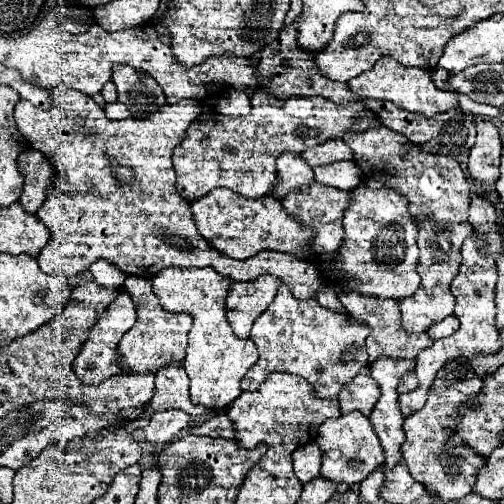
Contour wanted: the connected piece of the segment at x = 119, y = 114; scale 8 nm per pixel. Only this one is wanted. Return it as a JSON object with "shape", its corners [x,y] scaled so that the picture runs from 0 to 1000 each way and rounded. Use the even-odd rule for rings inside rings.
{"shape":[[[228,200],[228,204],[208,208],[208,228],[212,228],[220,240],[228,240],[228,236],[252,236],[252,232],[256,232],[256,216],[252,216],[244,204]]]}

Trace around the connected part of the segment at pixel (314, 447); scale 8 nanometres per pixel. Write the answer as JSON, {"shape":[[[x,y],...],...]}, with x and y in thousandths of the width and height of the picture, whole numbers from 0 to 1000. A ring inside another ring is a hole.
{"shape":[[[625,873],[613,875],[577,903],[581,907],[581,927],[585,942],[597,958],[617,954],[621,946],[633,946],[633,927],[637,927],[637,893]]]}

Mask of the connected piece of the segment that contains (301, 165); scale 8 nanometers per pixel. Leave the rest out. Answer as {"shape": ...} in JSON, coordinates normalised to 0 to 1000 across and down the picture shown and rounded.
{"shape":[[[593,308],[550,312],[550,371],[534,383],[546,395],[569,391],[577,379],[605,379],[621,363],[621,335]]]}

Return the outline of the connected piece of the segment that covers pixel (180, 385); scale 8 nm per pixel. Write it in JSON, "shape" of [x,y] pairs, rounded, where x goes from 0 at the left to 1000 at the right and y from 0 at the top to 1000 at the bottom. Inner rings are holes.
{"shape":[[[331,728],[331,736],[315,736],[308,750],[308,784],[280,812],[280,827],[300,827],[304,819],[359,812],[375,823],[411,819],[407,808],[379,800],[375,792],[375,748],[363,728]]]}

